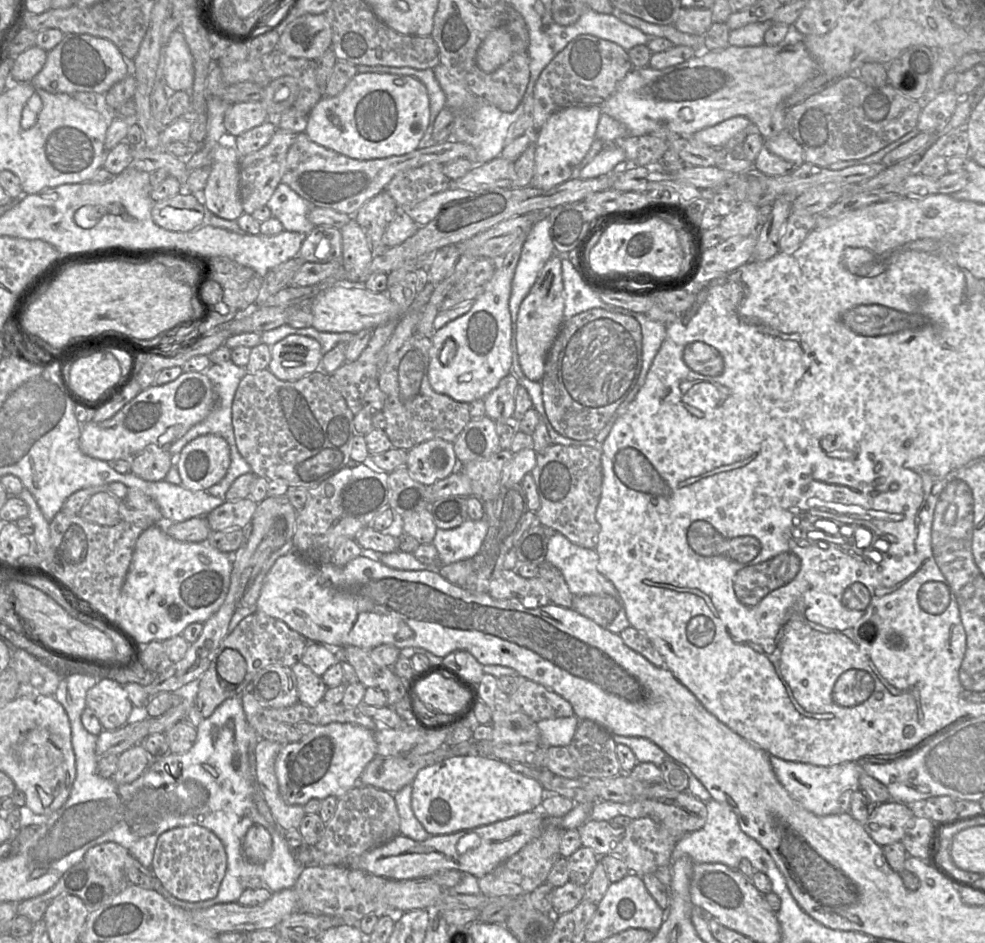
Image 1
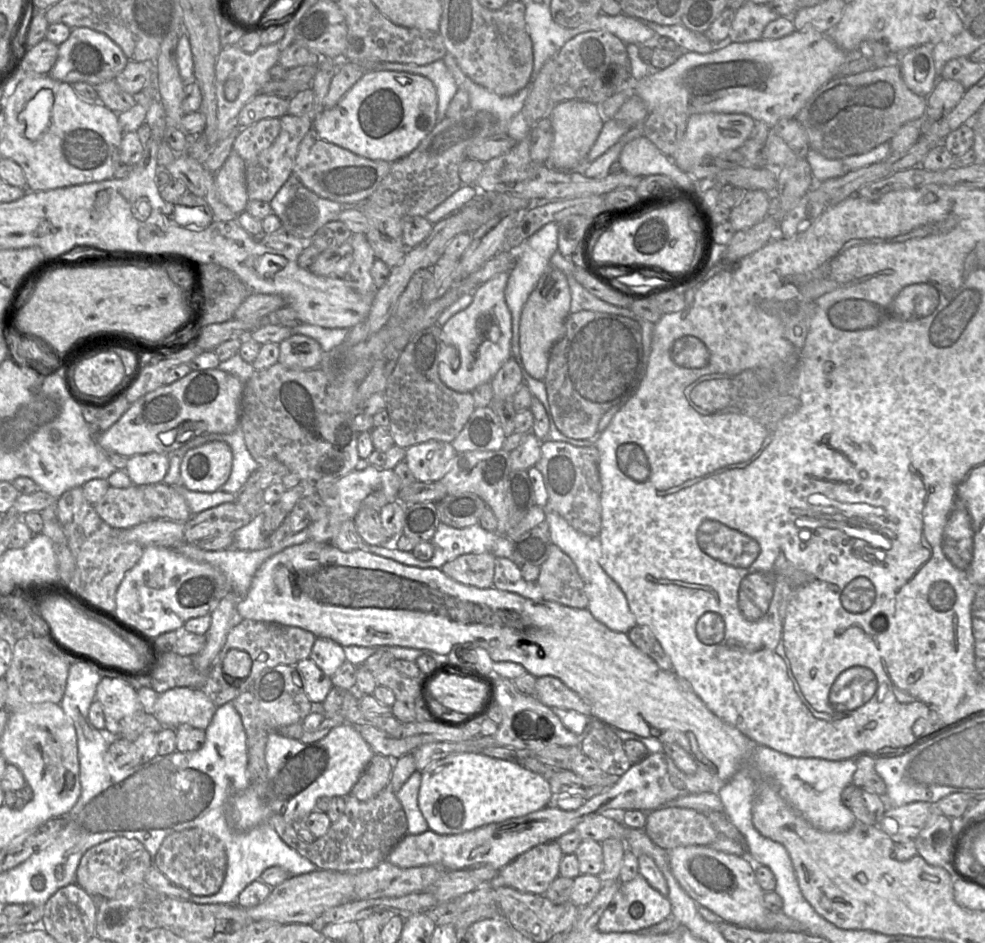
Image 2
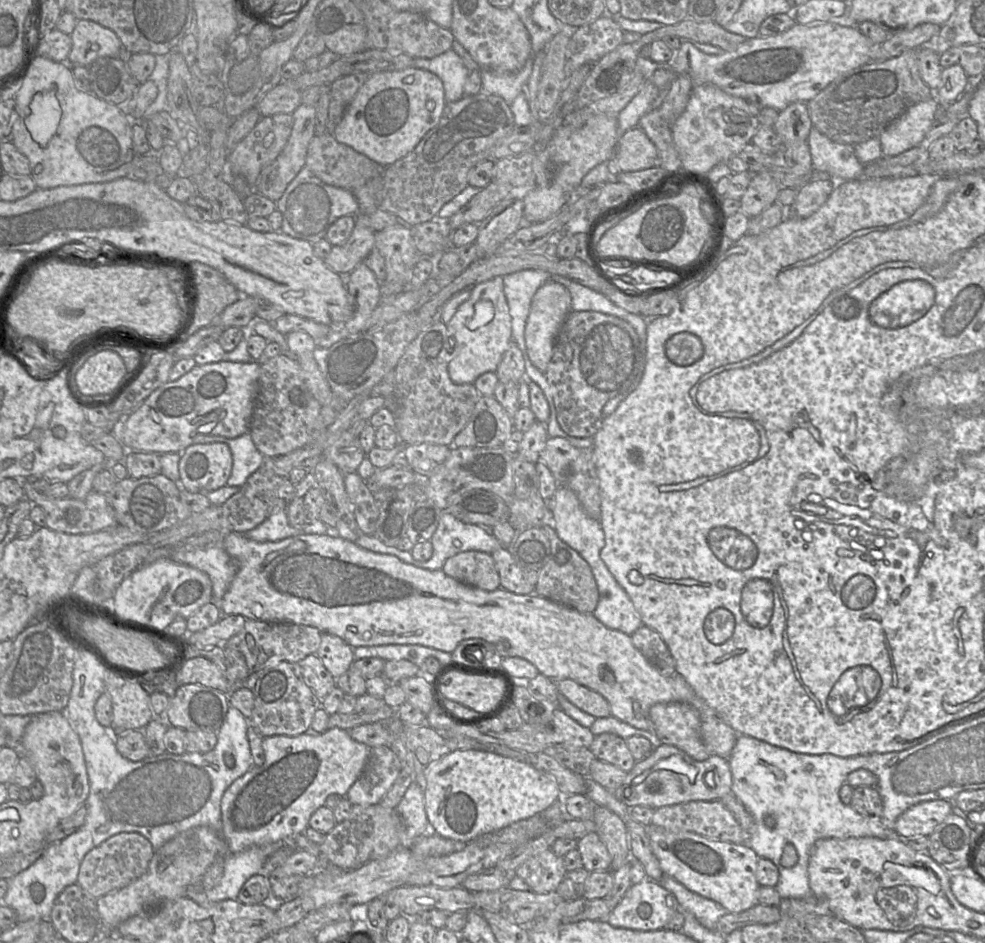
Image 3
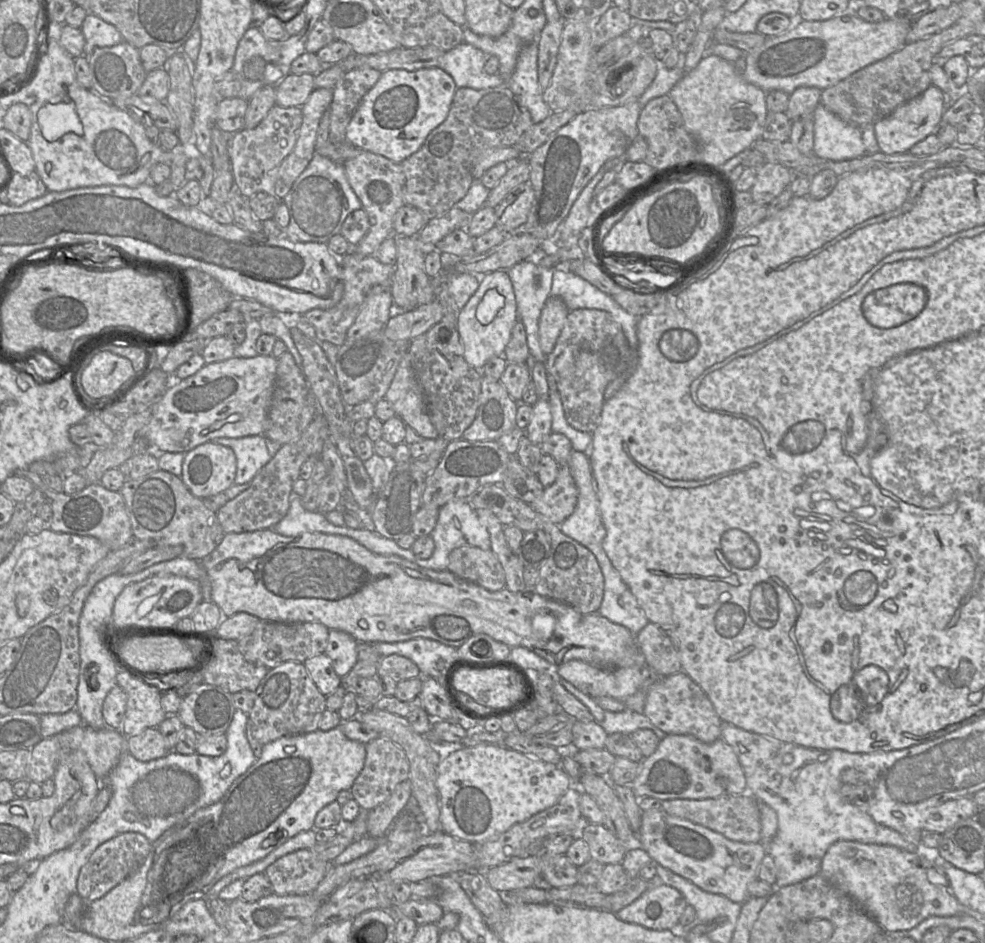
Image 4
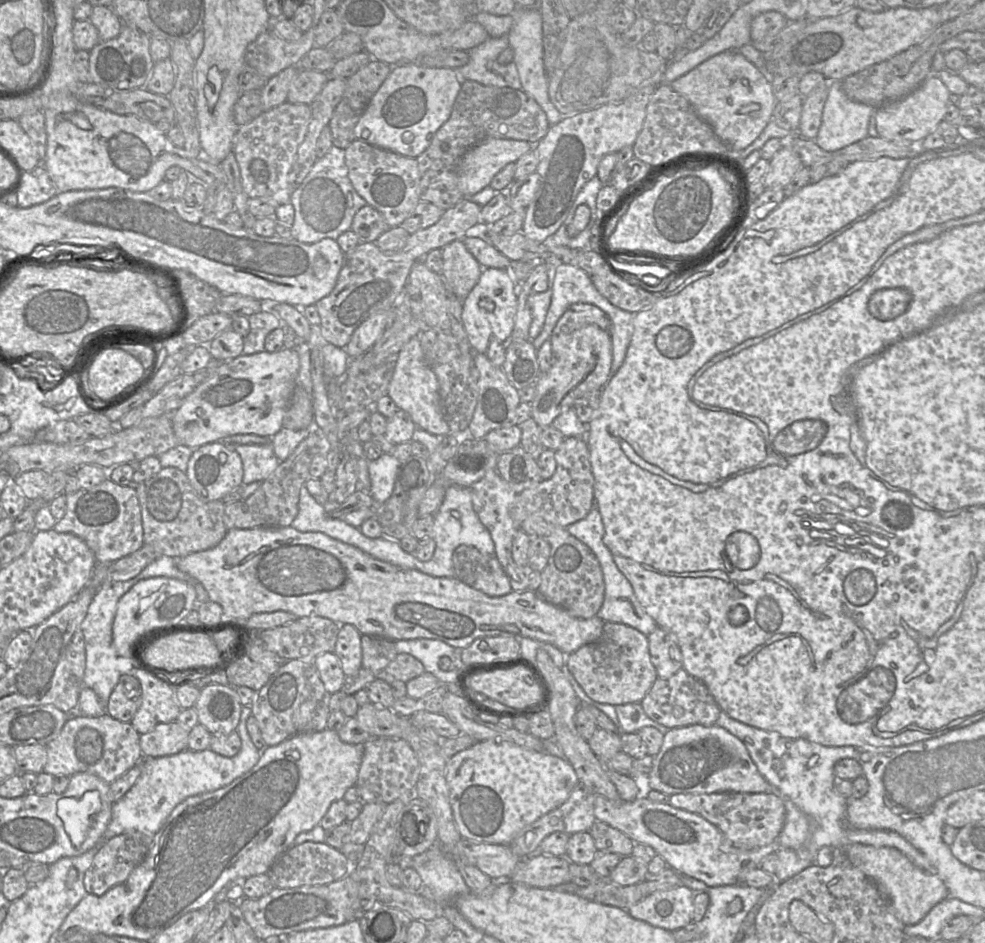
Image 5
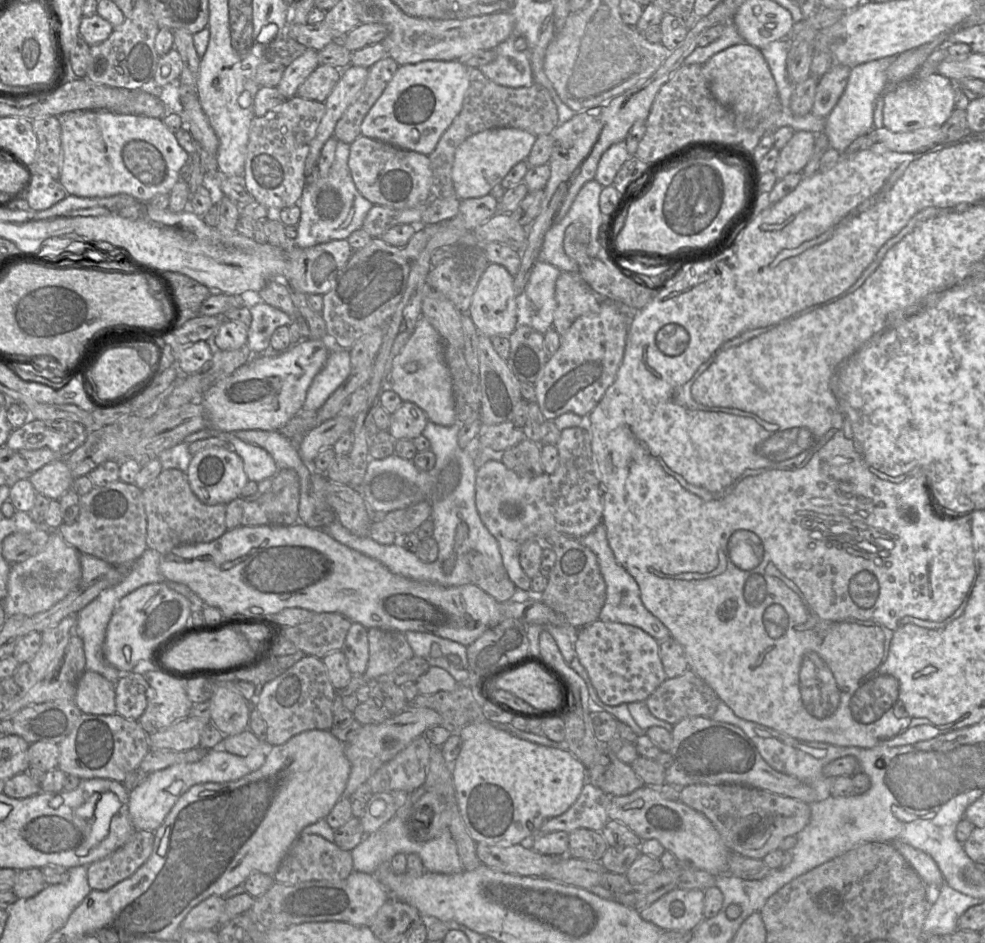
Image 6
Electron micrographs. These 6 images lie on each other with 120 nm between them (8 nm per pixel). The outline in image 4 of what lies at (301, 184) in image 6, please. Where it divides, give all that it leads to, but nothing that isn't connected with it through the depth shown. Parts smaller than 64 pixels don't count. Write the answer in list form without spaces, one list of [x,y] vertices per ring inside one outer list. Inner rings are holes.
[[[275,105],[255,128],[242,129],[229,136],[229,160],[234,188],[243,197],[249,199],[258,193],[274,196],[276,173],[297,142],[302,120],[301,107]]]

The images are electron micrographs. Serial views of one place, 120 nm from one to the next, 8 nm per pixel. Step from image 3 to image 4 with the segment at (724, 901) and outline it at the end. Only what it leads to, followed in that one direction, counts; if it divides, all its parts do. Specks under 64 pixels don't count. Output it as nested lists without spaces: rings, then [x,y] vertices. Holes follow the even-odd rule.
[[[663,810],[642,813],[637,845],[649,854],[653,862],[686,878],[706,892],[723,895],[739,904],[750,898],[749,885],[758,879],[758,869],[767,855],[766,847],[760,842],[730,840],[718,832],[671,816]]]

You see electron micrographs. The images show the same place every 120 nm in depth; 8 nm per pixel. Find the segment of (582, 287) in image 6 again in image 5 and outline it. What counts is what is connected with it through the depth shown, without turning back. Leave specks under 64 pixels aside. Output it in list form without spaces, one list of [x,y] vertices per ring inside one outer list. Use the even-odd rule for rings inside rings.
[[[588,303],[571,305],[558,320],[550,341],[554,353],[554,360],[568,346],[572,334],[588,325],[597,325],[601,329],[610,331],[611,320],[599,307]]]

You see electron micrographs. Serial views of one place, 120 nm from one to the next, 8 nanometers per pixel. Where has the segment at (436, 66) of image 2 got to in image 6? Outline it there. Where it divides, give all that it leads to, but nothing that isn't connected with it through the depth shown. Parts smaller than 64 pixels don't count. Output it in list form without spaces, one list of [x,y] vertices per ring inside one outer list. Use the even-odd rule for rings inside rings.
[[[513,33],[495,48],[495,60],[479,69],[484,76],[498,85],[511,88],[530,87],[535,82],[528,47],[518,51],[514,46],[515,41],[516,36]]]

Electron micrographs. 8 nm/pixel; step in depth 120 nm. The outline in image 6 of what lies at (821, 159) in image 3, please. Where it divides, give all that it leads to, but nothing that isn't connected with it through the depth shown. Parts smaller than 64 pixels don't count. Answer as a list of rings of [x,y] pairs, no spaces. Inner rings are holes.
[[[896,56],[872,60],[851,69],[842,96],[825,119],[823,133],[827,136],[831,148],[843,153],[856,138],[867,135],[873,129],[875,102],[887,88],[886,70],[896,59]]]

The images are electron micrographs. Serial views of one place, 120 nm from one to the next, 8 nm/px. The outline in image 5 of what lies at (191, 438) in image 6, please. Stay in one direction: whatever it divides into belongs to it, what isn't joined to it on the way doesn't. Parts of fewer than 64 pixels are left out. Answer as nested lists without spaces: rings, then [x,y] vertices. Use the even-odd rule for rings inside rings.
[[[271,443],[267,444],[227,444],[236,451],[243,463],[242,483],[247,485],[242,500],[251,496],[279,465]]]

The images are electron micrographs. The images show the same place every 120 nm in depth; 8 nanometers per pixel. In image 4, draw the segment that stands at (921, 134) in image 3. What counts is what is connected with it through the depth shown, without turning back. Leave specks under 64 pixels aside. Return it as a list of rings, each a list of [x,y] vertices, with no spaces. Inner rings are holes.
[[[932,84],[922,94],[905,102],[890,115],[877,121],[874,124],[874,130],[880,151],[885,154],[908,152],[917,142],[936,131],[948,103],[949,96]]]

